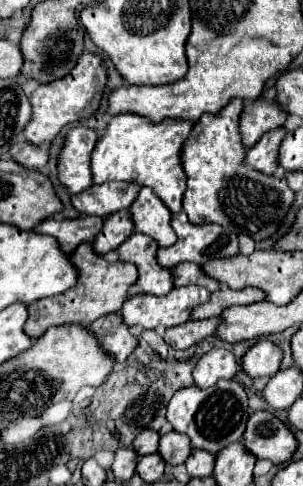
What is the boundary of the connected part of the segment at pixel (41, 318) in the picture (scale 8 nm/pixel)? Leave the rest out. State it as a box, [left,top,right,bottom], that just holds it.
[24,244,136,340]

